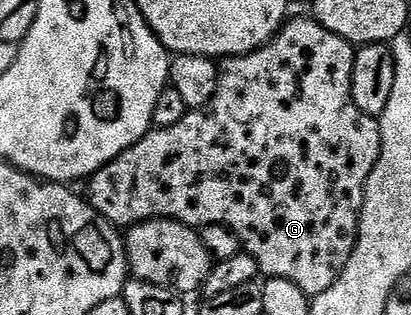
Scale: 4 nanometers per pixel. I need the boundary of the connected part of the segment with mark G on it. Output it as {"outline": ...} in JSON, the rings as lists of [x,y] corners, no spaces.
{"outline":[[[290,17],[281,27],[281,31],[255,52],[224,59],[219,66],[221,75],[217,94],[209,105],[204,110],[190,110],[183,116],[183,120],[179,120],[179,124],[174,124],[171,128],[150,129],[148,134],[143,135],[131,148],[127,148],[127,152],[120,154],[113,162],[108,162],[98,174],[88,179],[89,205],[95,207],[107,221],[118,228],[137,226],[140,222],[149,222],[153,218],[172,218],[174,222],[194,228],[226,226],[235,232],[244,253],[255,256],[262,275],[291,280],[310,296],[327,292],[327,288],[331,288],[331,284],[339,280],[343,268],[347,268],[347,260],[351,260],[351,252],[357,243],[365,185],[381,151],[381,123],[355,108],[355,100],[351,96],[351,72],[355,53],[353,43],[335,36],[335,32],[323,28],[312,17],[309,18]]]}

